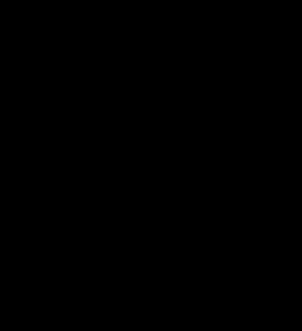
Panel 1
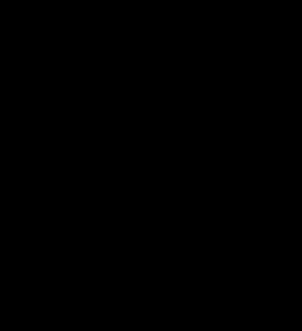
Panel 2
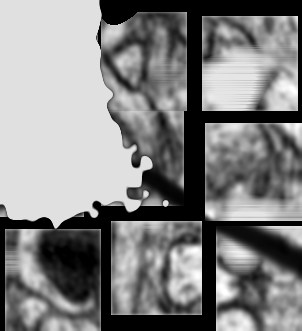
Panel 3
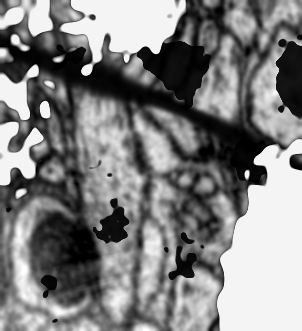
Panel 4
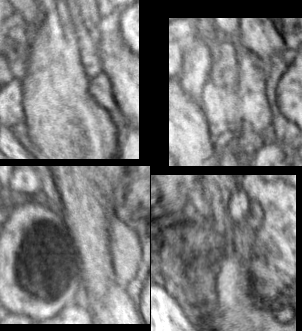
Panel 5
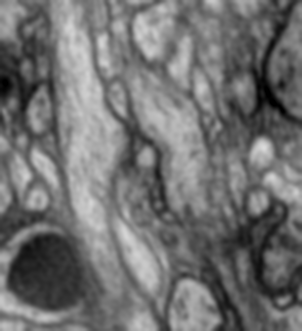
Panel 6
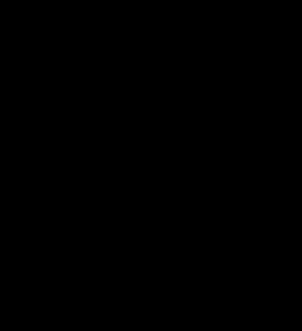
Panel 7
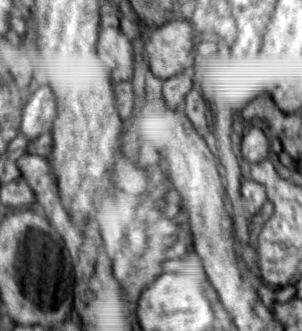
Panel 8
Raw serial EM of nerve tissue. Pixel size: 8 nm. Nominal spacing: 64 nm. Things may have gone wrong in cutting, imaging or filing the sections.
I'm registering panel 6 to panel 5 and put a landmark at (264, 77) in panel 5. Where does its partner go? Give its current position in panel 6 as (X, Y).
(253, 49)

